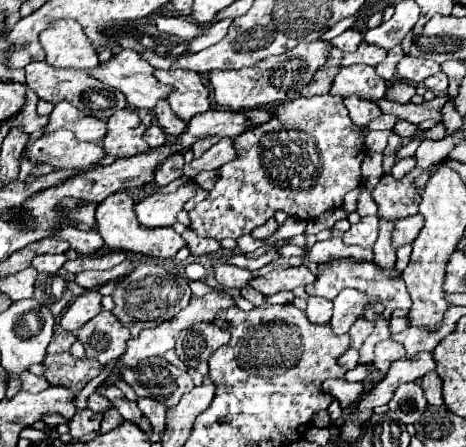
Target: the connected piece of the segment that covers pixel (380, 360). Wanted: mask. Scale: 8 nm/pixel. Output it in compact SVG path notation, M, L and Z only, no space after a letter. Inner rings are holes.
M386 339L386 341L382 341L382 343L378 343L378 345L374 347L374 355L376 355L376 357L374 357L376 369L382 371L382 373L386 373L388 367L390 367L394 361L402 359L406 353L404 353L404 347L402 347L400 343L396 343L394 339Z

